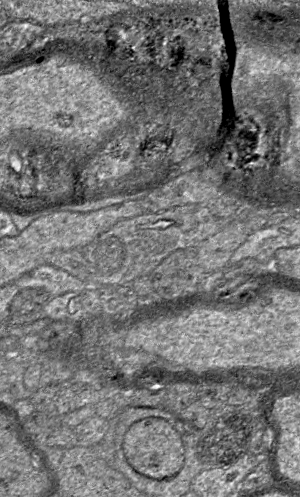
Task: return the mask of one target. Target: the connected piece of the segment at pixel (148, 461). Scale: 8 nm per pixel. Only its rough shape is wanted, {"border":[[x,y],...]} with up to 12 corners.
{"border":[[164,419],[133,423],[123,452],[138,473],[171,478],[184,464],[180,434]]}

